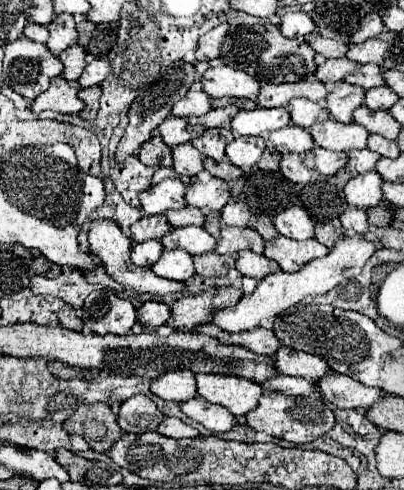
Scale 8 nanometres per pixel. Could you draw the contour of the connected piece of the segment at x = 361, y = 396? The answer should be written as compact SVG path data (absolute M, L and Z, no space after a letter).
M329 373L317 381L317 387L325 401L341 409L367 409L385 395L377 387L365 387L363 383L341 373Z

